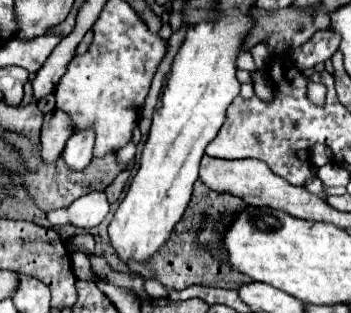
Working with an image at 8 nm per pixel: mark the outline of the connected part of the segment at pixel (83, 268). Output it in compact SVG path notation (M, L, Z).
M74 252L72 254L72 270L76 274L78 280L92 280L92 272L90 272L90 260L86 254Z

